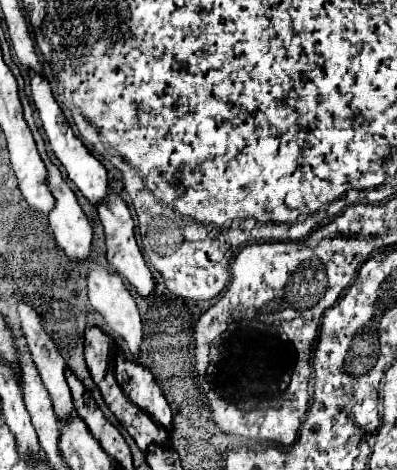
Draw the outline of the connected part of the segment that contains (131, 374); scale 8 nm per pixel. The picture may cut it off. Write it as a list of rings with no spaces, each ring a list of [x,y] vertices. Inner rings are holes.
[[[115,356],[115,376],[131,402],[141,406],[141,410],[147,410],[157,424],[171,430],[171,408],[149,368],[129,362],[125,356]]]

